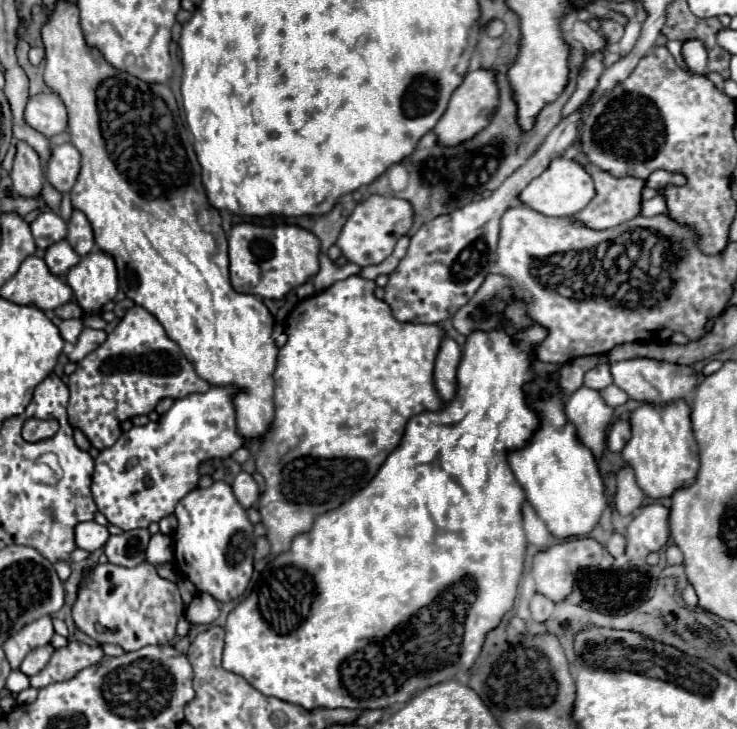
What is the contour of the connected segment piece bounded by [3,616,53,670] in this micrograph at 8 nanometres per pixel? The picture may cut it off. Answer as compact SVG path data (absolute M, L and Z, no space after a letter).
M51 616L37 618L37 620L29 622L27 626L23 626L17 634L9 636L7 642L3 644L3 650L5 650L5 656L7 656L9 664L11 664L11 668L17 670L29 650L49 644L51 638L53 638Z

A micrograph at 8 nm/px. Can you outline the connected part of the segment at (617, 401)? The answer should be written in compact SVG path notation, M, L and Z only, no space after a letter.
M615 384L607 386L607 388L605 388L605 390L601 390L599 394L601 394L601 398L605 400L605 404L607 404L607 406L611 406L611 408L621 406L621 404L625 404L625 402L629 400L629 396L627 396L621 388L617 388Z

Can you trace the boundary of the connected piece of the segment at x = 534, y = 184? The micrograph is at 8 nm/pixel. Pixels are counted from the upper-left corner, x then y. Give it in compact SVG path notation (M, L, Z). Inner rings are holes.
M555 158L541 176L533 178L521 190L517 200L521 200L521 204L525 204L531 210L541 212L545 216L573 216L589 204L593 194L595 194L593 178L585 172L585 168L579 162L567 160L567 158Z

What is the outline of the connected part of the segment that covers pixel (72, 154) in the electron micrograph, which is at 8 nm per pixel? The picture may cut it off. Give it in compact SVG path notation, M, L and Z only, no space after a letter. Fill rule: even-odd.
M71 142L53 148L49 168L47 168L47 180L59 192L69 192L73 188L79 170L81 170L81 154Z

